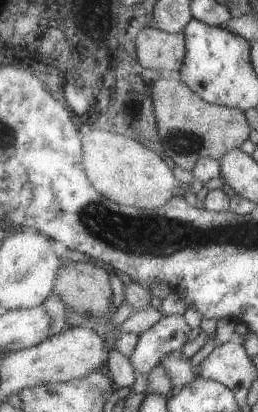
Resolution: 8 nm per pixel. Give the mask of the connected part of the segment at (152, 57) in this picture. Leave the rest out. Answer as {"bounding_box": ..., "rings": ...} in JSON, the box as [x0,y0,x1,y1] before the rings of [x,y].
{"bounding_box":[137,25,188,73],"rings":[[[145,25],[138,35],[137,51],[144,68],[180,73],[188,52],[186,35],[183,32],[167,33]]]}

